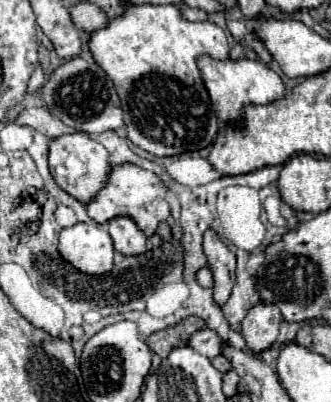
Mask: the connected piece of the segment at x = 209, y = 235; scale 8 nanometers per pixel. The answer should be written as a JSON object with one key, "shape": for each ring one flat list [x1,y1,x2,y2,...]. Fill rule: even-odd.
{"shape":[[206,230,204,234,204,254,208,256,208,268,214,276,214,302,218,306,224,306,230,298,232,286,234,286,234,268,236,268,236,256,228,250,226,244,218,238,214,230]]}

